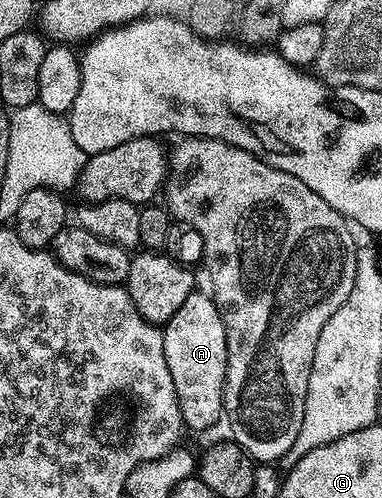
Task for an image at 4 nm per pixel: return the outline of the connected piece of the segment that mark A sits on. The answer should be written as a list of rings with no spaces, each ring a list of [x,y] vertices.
[[[194,291],[174,311],[174,315],[163,326],[166,367],[170,367],[170,379],[178,391],[178,405],[184,424],[191,429],[208,429],[221,424],[224,417],[224,384],[228,366],[228,344],[226,327],[216,302],[207,292]]]

